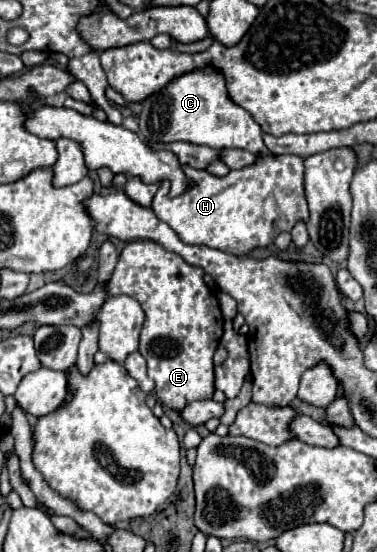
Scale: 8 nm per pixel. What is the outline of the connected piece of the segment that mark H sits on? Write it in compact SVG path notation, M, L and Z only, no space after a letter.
M258 157L254 165L230 171L226 177L216 177L188 165L184 165L184 173L192 181L192 187L180 197L170 199L170 187L168 183L162 183L152 199L152 211L188 245L206 245L246 257L254 247L266 247L278 233L290 231L298 219L308 219L302 157Z

